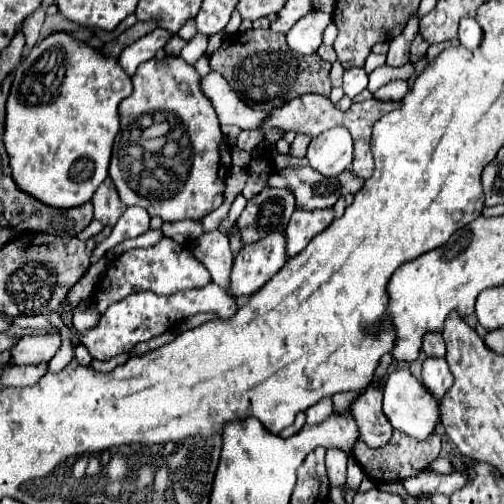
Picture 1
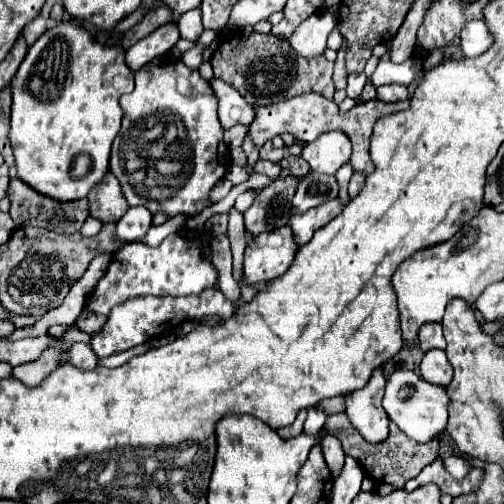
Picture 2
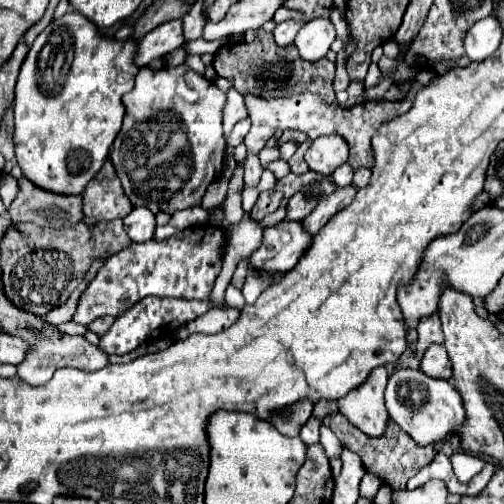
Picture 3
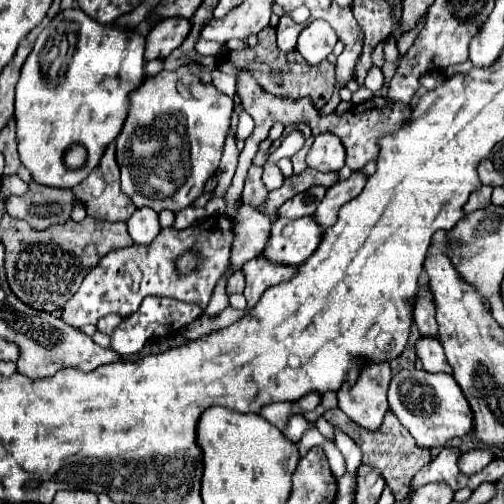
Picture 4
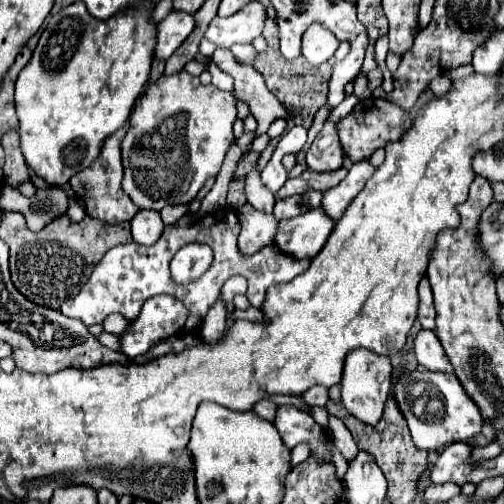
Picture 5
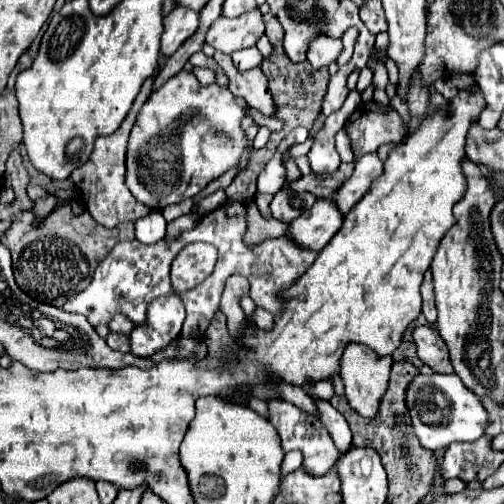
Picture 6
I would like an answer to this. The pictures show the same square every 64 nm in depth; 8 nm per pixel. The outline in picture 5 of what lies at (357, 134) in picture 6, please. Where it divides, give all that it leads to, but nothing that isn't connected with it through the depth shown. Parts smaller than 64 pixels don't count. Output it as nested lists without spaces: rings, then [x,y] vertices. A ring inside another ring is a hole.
[[[368,98],[368,100],[358,102],[356,108],[344,120],[338,122],[338,134],[340,134],[340,142],[346,154],[350,156],[350,160],[360,162],[364,158],[370,158],[376,148],[382,148],[388,142],[400,140],[400,136],[404,136],[404,132],[408,132],[410,126],[412,126],[412,116],[404,112],[402,108],[398,108],[396,104],[388,100]]]

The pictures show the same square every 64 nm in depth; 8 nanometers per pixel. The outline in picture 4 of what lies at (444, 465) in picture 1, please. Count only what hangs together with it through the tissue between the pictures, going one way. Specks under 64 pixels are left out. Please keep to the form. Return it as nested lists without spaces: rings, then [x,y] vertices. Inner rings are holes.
[[[474,448],[474,450],[466,452],[466,454],[462,454],[462,458],[460,458],[460,470],[466,476],[470,476],[470,474],[482,470],[492,460],[494,460],[494,452],[490,448]]]

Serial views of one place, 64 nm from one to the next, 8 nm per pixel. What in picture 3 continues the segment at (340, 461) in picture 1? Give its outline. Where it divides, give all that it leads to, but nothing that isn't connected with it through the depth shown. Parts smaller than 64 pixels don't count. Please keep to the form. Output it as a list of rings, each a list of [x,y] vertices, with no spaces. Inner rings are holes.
[[[322,426],[320,428],[320,444],[324,446],[324,450],[326,450],[326,454],[330,458],[340,454],[340,440],[336,438],[336,434],[328,426]]]

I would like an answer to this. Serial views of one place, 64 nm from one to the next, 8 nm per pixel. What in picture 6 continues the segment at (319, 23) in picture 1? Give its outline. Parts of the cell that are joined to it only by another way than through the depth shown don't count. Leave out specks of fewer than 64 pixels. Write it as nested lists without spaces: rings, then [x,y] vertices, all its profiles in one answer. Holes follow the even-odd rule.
[[[318,36],[314,42],[310,42],[306,58],[312,64],[312,68],[328,68],[332,62],[338,60],[342,52],[342,40]]]

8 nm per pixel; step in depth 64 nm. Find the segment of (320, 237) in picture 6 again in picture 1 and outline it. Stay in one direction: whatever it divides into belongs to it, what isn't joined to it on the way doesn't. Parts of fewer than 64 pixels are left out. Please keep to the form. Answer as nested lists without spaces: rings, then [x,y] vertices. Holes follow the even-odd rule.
[[[272,232],[256,244],[246,244],[234,258],[230,290],[232,296],[250,296],[260,290],[288,262],[284,232]]]

